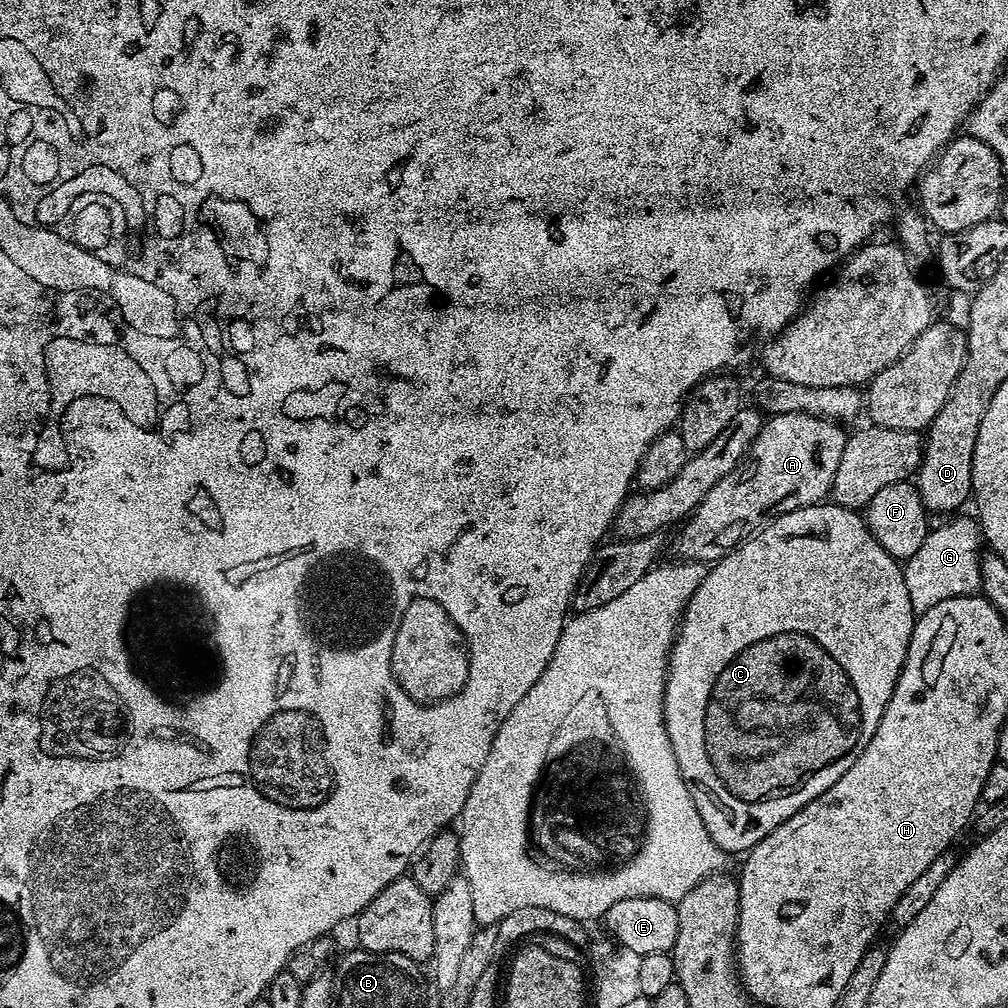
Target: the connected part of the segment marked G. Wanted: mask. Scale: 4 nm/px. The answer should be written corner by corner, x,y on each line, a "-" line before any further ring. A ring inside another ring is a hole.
960,518
949,519
946,526
928,531
917,552
909,560
903,561
906,594
910,594
913,613
930,610
930,606
938,606
938,602
946,598
975,596
981,591
982,529
975,519
956,519

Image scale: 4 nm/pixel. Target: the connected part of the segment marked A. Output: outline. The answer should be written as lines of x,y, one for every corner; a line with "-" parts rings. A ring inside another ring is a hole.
790,412
788,414
778,414
777,416
769,415
765,419
764,424
760,428
760,432
754,438
751,448
748,450
747,459
739,464
730,474
726,474
726,478
722,478
722,482
714,482
714,486
710,492
706,494
705,498
695,509
692,515
687,517
679,525
680,533
676,536
676,552
681,561
684,562
715,562
722,559
727,552
732,552
734,549
740,547
745,540
750,536
755,536
769,520
774,519
775,516
786,514
790,510
798,510
805,508
811,504
819,504
829,499
832,483
834,482
834,474
838,474
838,462
842,462
842,450
846,446
849,438
847,431
843,432
841,425
835,420
824,420
820,416
814,414
806,414
805,412

